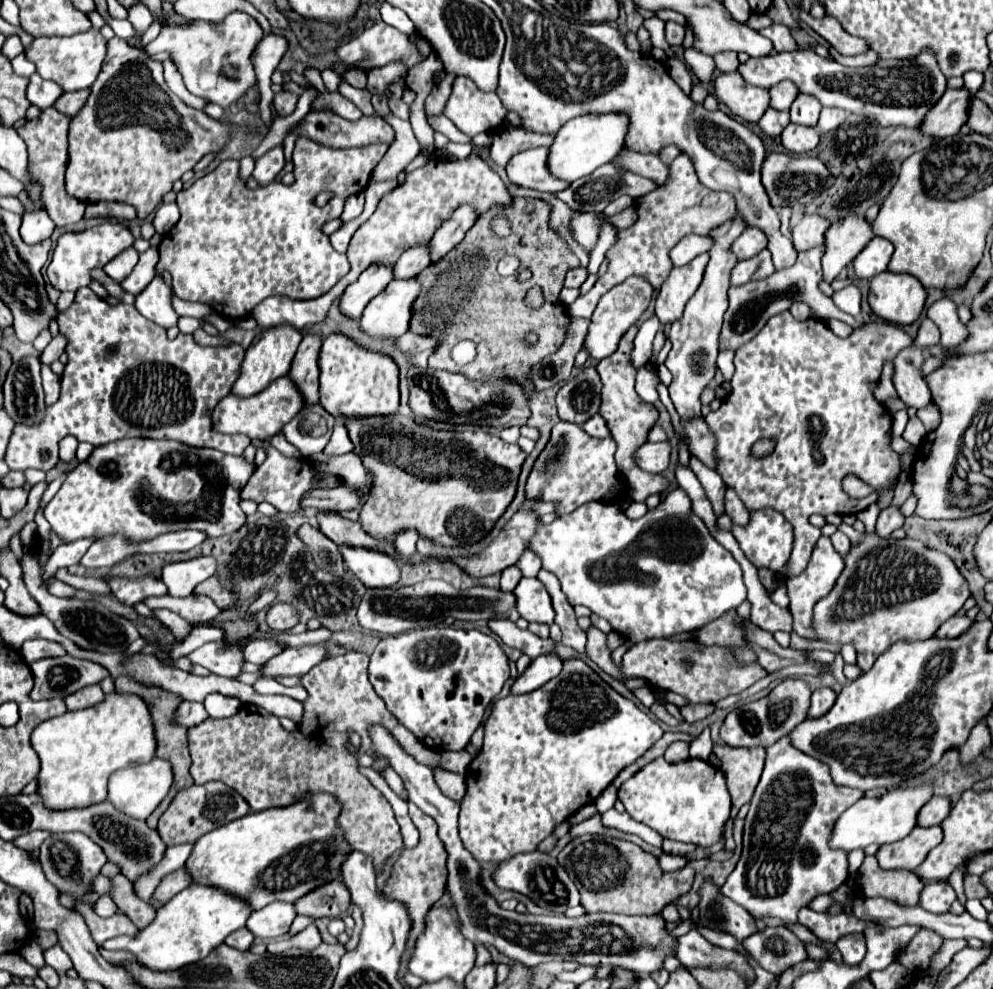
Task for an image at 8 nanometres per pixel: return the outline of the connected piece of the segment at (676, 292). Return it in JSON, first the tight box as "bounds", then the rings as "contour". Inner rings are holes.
{"bounds":[655,253,709,325],"contour":[[[703,253],[695,257],[691,263],[671,269],[667,281],[663,283],[655,299],[655,315],[663,325],[669,325],[683,315],[687,301],[701,285],[701,277],[705,273],[707,261],[709,261],[709,255]]]}

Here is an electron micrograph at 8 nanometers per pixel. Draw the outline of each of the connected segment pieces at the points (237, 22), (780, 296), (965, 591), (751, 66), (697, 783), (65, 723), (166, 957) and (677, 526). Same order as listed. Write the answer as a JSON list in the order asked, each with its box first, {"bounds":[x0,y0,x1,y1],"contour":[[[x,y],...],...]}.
[{"bounds":[145,11,263,109],"contour":[[[235,11],[217,24],[203,20],[172,23],[168,27],[163,27],[161,35],[155,41],[151,41],[145,49],[149,53],[169,53],[183,77],[185,87],[193,95],[205,99],[207,103],[217,103],[228,109],[231,103],[241,99],[245,91],[255,85],[251,57],[261,39],[263,29],[259,27],[259,23],[247,13]]]},{"bounds":[721,245,861,349],"contour":[[[823,245],[799,253],[797,263],[789,269],[775,271],[771,277],[761,279],[761,281],[749,281],[745,285],[731,287],[729,289],[729,309],[725,313],[723,331],[721,331],[721,349],[737,349],[739,345],[751,341],[765,327],[769,317],[773,317],[779,311],[787,311],[795,301],[807,303],[823,319],[839,319],[855,329],[861,327],[861,323],[855,317],[839,311],[835,307],[835,303],[821,293],[819,283],[825,279],[823,267],[821,267],[821,257],[823,257]]]},{"bounds":[815,523,971,671],"contour":[[[841,523],[839,531],[843,531],[851,539],[851,551],[845,557],[845,569],[835,585],[835,589],[823,597],[815,605],[815,631],[823,641],[831,643],[853,643],[857,649],[857,665],[861,671],[869,671],[875,663],[875,659],[889,649],[895,641],[909,639],[929,639],[935,635],[935,631],[949,619],[953,617],[963,603],[969,599],[971,591],[965,581],[965,577],[959,573],[951,557],[945,553],[939,553],[937,549],[927,547],[923,541],[915,539],[881,539],[875,537],[875,533],[865,535],[857,533],[853,527]]]},{"bounds":[739,49,947,127],"contour":[[[805,49],[749,59],[739,67],[739,73],[747,83],[765,89],[777,85],[783,79],[791,79],[801,93],[815,95],[823,107],[839,107],[855,115],[871,117],[883,127],[921,127],[927,111],[939,101],[939,97],[943,97],[947,89],[947,77],[941,73],[937,57],[931,53],[931,49],[923,49],[919,57],[879,61],[861,69],[843,67],[831,59],[819,57],[811,49]]]},{"bounds":[619,757,731,847],"contour":[[[659,757],[619,787],[619,801],[635,821],[655,829],[661,837],[693,843],[697,847],[711,847],[725,839],[731,797],[723,771],[707,761],[685,759],[667,763]]]},{"bounds":[31,693,157,809],"contour":[[[107,693],[105,699],[81,711],[43,721],[31,735],[33,749],[39,755],[39,795],[51,809],[89,807],[107,799],[109,775],[135,763],[147,763],[155,757],[157,741],[147,703],[135,693]]]},{"bounds":[101,885,253,971],"contour":[[[191,885],[191,887],[183,889],[179,895],[175,895],[169,903],[165,903],[157,911],[155,921],[149,927],[141,929],[135,939],[115,937],[115,939],[107,939],[101,947],[108,950],[125,947],[125,949],[131,949],[139,957],[139,963],[143,963],[145,967],[155,969],[155,971],[173,971],[173,969],[179,969],[183,965],[189,965],[189,963],[195,963],[195,961],[201,961],[203,957],[207,957],[211,953],[211,949],[215,949],[217,945],[221,945],[225,941],[227,935],[231,935],[239,927],[245,927],[247,917],[251,913],[253,913],[253,907],[249,903],[245,903],[245,899],[241,899],[241,897],[237,899],[237,895],[233,895],[233,893],[225,893],[223,889],[211,887],[211,885]]]},{"bounds":[527,489,747,643],"contour":[[[683,489],[669,491],[665,501],[635,521],[627,519],[617,503],[585,503],[573,513],[539,527],[527,549],[537,553],[543,569],[559,577],[563,593],[573,607],[589,607],[595,615],[607,619],[617,633],[635,643],[699,629],[725,611],[737,609],[747,599],[739,563],[711,537],[705,523],[693,513],[691,499]]]}]

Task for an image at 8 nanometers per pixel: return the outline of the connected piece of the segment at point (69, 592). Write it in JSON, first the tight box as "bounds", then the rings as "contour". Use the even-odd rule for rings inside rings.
{"bounds":[47,577,75,597],"contour":[[[51,577],[51,581],[47,581],[47,589],[49,589],[49,593],[51,595],[55,595],[55,597],[71,597],[75,594],[75,589],[67,583],[63,583],[63,581],[59,581],[59,579],[55,579],[55,577]]]}

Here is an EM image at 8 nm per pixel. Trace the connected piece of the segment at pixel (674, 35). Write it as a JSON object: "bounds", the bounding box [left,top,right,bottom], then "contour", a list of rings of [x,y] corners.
{"bounds":[665,23,685,45],"contour":[[[665,23],[665,39],[669,45],[683,45],[683,39],[685,39],[685,27],[679,25],[679,23]]]}

